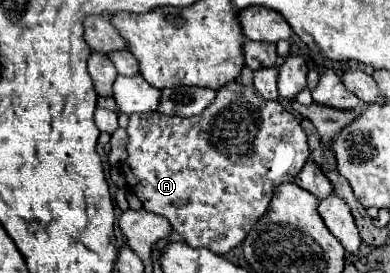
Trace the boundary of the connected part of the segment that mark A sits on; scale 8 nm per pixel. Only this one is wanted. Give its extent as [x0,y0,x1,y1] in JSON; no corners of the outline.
[124,82,310,256]

